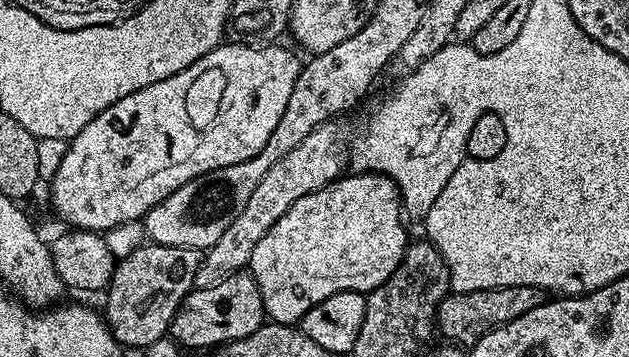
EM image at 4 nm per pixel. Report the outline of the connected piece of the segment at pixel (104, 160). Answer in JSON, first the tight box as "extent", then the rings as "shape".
{"extent":[51,42,303,233],"shape":[[[222,42],[199,62],[187,66],[163,82],[151,82],[127,98],[119,98],[107,110],[103,110],[75,139],[68,141],[68,148],[58,172],[51,181],[53,187],[53,208],[66,220],[70,229],[85,229],[89,232],[105,233],[109,228],[123,222],[141,220],[159,202],[163,202],[179,186],[191,182],[208,172],[223,166],[235,166],[255,158],[267,138],[279,126],[291,90],[299,78],[303,67],[293,52],[281,46],[254,46],[251,44],[231,44]]]}

